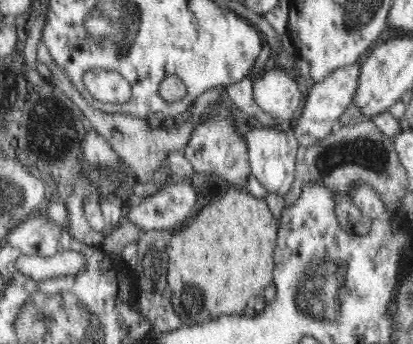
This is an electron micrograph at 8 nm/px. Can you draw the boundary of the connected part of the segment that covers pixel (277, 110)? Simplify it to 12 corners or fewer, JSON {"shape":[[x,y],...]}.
{"shape":[[273,68],[253,78],[254,101],[290,124],[302,95],[297,82]]}

